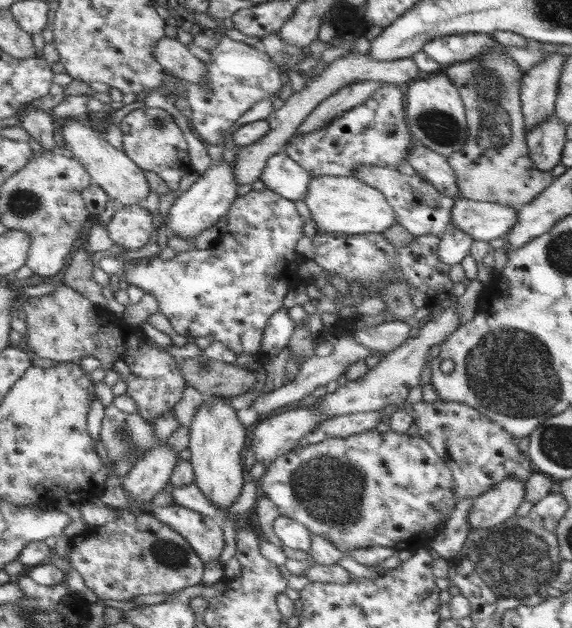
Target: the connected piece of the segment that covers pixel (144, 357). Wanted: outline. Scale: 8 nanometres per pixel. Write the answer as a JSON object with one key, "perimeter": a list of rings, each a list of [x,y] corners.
{"perimeter":[[[61,282],[61,286],[57,286],[51,294],[23,298],[19,308],[27,314],[23,342],[29,354],[57,364],[81,362],[85,356],[97,356],[105,370],[113,370],[123,376],[121,380],[127,382],[129,396],[137,404],[137,414],[141,414],[147,422],[173,416],[175,408],[185,400],[189,382],[185,382],[185,374],[181,374],[177,360],[171,354],[145,344],[145,332],[131,328],[121,316],[113,316],[107,310],[93,306],[93,302],[73,290],[73,286]]]}

